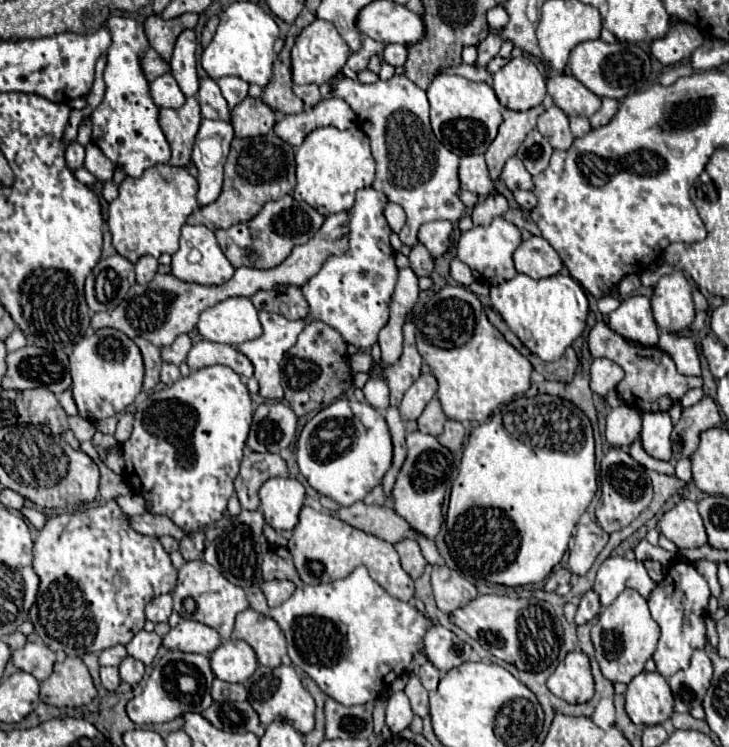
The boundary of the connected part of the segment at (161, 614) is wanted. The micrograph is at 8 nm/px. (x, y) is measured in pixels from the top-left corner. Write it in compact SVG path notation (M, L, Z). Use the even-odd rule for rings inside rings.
M160 595L146 605L146 619L150 619L152 623L168 621L170 615L172 615L172 595Z

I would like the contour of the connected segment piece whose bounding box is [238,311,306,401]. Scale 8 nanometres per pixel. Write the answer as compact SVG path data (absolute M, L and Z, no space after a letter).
M262 311L260 313L260 323L264 327L264 333L258 337L258 339L252 339L252 341L246 341L242 345L238 345L238 349L254 363L256 371L254 371L254 377L258 379L260 383L260 395L264 399L272 399L272 401L282 401L284 393L282 393L282 385L280 385L280 361L282 361L282 355L296 343L302 327L306 325L304 321L290 321L278 313L268 313L268 311Z

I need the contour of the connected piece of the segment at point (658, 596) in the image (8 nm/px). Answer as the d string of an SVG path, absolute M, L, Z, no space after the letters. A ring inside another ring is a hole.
M674 561L668 567L668 573L664 581L656 585L652 595L648 597L652 619L660 627L660 639L658 647L654 651L654 661L658 667L658 673L666 679L674 675L680 669L686 669L690 665L690 655L694 649L702 649L706 639L706 609L708 609L708 597L710 589L706 579L696 571L696 567L690 561Z

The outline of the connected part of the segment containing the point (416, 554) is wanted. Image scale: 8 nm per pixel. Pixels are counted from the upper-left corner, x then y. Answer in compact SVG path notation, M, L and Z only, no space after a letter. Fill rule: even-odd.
M404 539L402 543L396 543L394 547L396 547L398 555L400 555L404 571L412 579L418 579L424 573L424 567L426 567L426 559L424 559L418 543L414 543L414 539Z

